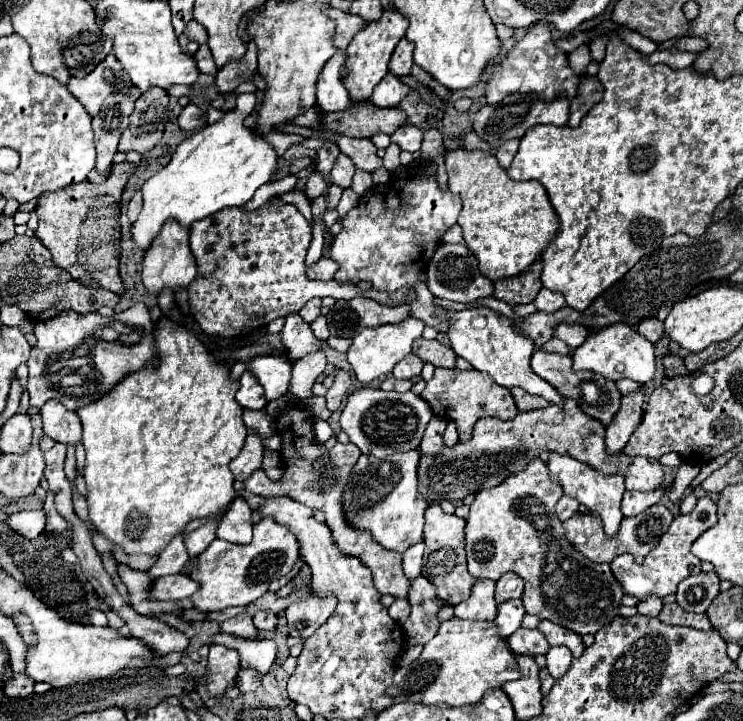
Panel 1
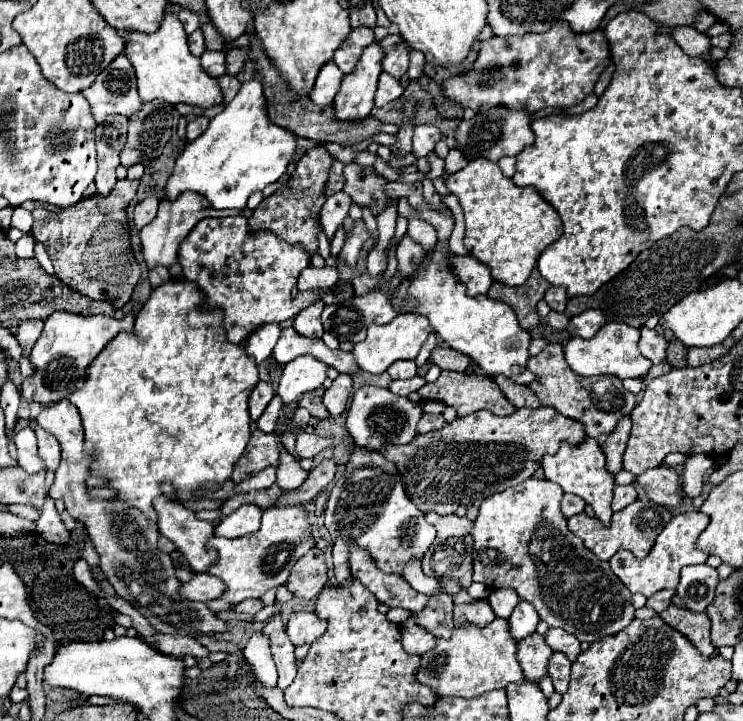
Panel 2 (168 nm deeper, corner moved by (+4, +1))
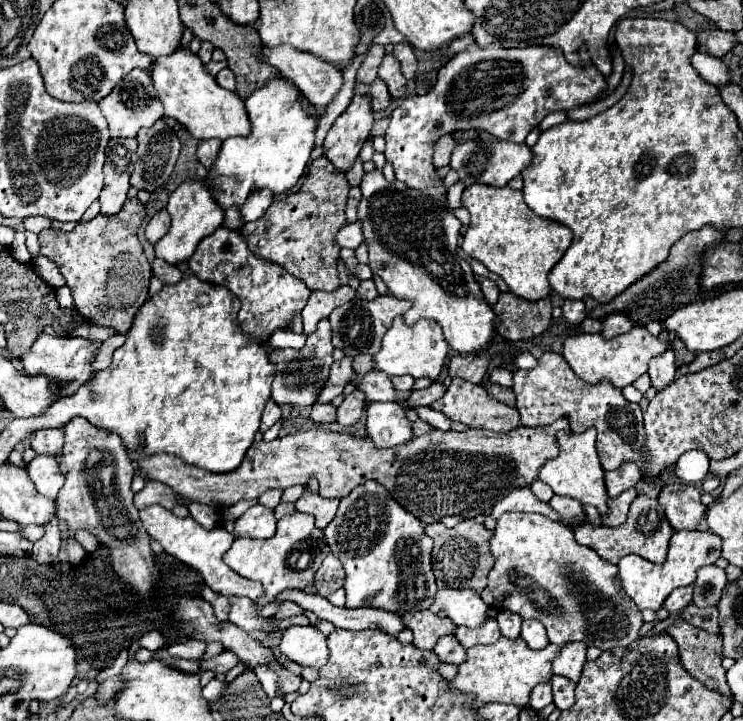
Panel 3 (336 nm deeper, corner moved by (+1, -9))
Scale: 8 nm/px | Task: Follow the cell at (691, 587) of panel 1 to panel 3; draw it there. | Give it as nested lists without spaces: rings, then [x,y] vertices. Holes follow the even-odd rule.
[[[703,566],[697,570],[697,578],[693,582],[693,604],[699,608],[711,608],[719,604],[721,592],[727,584],[725,570],[717,566]]]

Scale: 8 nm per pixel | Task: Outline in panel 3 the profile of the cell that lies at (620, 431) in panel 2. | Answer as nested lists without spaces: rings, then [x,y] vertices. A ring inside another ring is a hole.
[[[623,462],[623,466],[619,470],[605,472],[605,484],[607,484],[607,492],[611,498],[615,498],[623,490],[635,486],[639,480],[641,480],[641,470],[637,468],[635,462]]]

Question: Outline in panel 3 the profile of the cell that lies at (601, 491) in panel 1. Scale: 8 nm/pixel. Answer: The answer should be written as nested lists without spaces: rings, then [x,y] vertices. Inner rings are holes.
[[[595,428],[585,430],[583,434],[557,434],[559,440],[559,456],[555,460],[545,462],[543,470],[539,472],[539,480],[551,486],[551,490],[557,496],[569,496],[573,500],[579,500],[581,504],[591,504],[599,510],[599,514],[607,514],[607,488],[603,482],[605,470],[599,464],[599,454],[595,448]]]

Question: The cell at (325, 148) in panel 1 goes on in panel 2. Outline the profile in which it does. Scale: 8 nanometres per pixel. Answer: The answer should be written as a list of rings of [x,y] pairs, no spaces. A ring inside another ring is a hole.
[[[334,160],[334,166],[332,166],[332,176],[330,176],[330,180],[328,180],[328,194],[332,196],[332,194],[336,194],[336,192],[340,192],[342,188],[344,188],[344,164],[342,162],[338,162],[338,160]]]

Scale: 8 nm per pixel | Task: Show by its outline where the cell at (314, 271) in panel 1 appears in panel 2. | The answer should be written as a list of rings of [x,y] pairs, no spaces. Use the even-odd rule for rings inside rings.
[[[308,266],[302,276],[298,278],[298,292],[320,292],[320,290],[328,290],[334,288],[338,284],[338,270],[336,268],[312,268]]]

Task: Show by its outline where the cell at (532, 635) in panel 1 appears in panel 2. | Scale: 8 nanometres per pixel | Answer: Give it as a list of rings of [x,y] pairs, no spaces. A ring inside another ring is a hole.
[[[532,634],[524,640],[520,640],[518,648],[518,662],[524,670],[524,676],[528,682],[540,682],[548,674],[548,660],[552,656],[552,650],[544,642],[540,634]]]

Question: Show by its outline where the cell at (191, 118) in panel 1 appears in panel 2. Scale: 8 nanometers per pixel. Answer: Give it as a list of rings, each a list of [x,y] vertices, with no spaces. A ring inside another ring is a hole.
[[[202,116],[202,118],[196,118],[196,120],[192,120],[192,122],[188,122],[188,128],[186,128],[186,134],[188,134],[188,140],[192,142],[192,140],[196,140],[206,128],[208,128],[208,118],[206,116]]]

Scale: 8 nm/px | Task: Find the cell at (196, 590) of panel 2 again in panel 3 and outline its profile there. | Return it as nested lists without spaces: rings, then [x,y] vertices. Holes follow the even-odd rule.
[[[227,596],[229,600],[229,622],[247,630],[247,632],[253,632],[253,630],[265,630],[265,632],[273,632],[277,630],[277,626],[273,626],[273,618],[261,618],[259,616],[259,610],[253,606],[253,602],[249,598],[231,598]]]

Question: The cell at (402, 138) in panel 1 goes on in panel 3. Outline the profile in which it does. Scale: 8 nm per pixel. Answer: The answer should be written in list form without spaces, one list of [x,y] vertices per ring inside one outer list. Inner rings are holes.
[[[449,134],[443,136],[443,138],[439,138],[439,142],[435,142],[435,150],[433,150],[433,166],[435,168],[447,166],[453,148],[455,148],[455,140]]]

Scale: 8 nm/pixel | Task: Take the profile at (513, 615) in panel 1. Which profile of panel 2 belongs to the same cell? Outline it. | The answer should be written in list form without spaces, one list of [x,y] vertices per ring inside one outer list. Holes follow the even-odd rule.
[[[518,602],[516,610],[508,618],[508,622],[510,622],[512,636],[516,640],[522,640],[522,638],[536,632],[536,626],[538,626],[540,618],[538,618],[538,612],[534,610],[534,606],[530,602]]]

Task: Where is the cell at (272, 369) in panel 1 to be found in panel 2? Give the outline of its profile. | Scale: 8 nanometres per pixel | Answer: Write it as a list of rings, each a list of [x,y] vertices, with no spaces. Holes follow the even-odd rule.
[[[298,356],[280,370],[278,396],[284,404],[294,402],[300,394],[316,390],[328,378],[328,364],[316,360],[314,356]]]

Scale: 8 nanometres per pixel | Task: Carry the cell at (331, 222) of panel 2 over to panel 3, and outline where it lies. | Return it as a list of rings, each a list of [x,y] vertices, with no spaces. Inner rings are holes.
[[[359,220],[343,224],[335,234],[335,244],[339,248],[357,248],[361,242],[363,242],[363,232]]]

